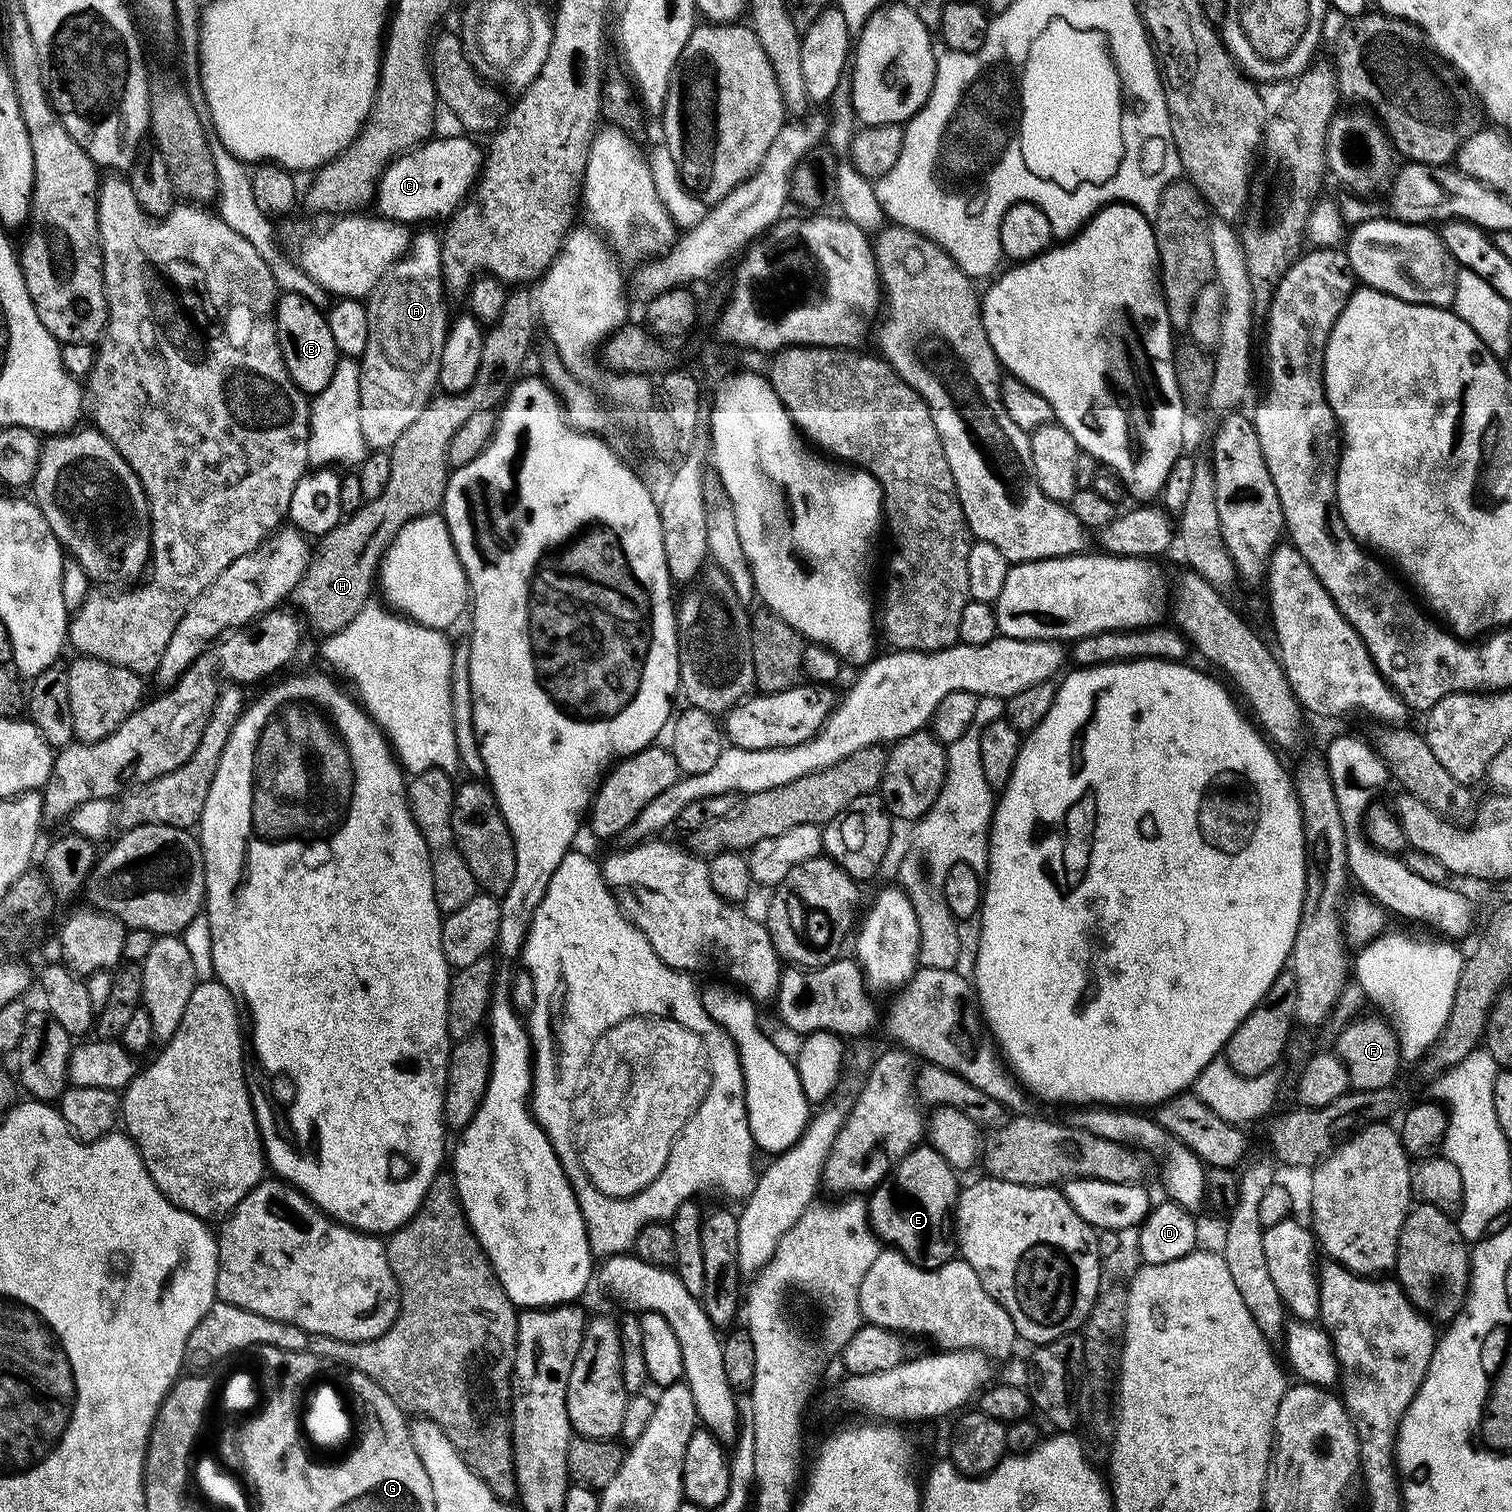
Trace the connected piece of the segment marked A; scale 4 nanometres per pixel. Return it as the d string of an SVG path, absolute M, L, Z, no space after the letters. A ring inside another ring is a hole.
M417 231L413 235L412 243L408 245L408 250L404 253L404 257L380 279L378 286L366 300L369 316L369 338L366 341L365 352L358 361L361 388L361 430L366 444L372 450L391 450L394 442L398 442L398 437L410 426L410 422L414 422L414 418L418 418L418 414L422 414L422 410L428 405L428 401L432 399L438 388L436 383L438 366L442 362L442 346L446 342L446 334L448 333L448 325L450 323L448 308L444 305L444 268L446 268L446 262L442 258L442 250L440 249L441 237L437 233L435 236L432 232L419 232Z

